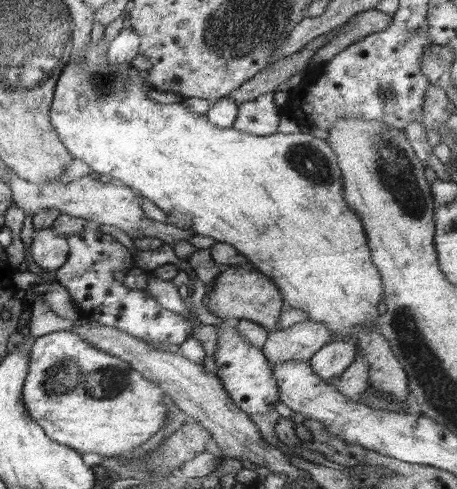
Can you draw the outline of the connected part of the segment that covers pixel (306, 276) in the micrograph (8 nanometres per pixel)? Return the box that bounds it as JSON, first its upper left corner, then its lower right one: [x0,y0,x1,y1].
[49,38,413,402]

